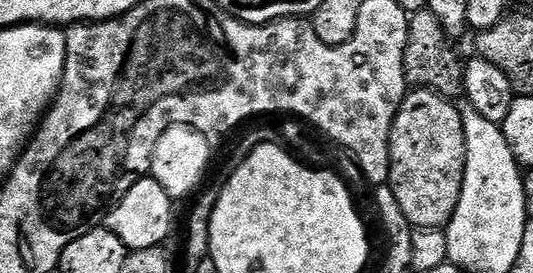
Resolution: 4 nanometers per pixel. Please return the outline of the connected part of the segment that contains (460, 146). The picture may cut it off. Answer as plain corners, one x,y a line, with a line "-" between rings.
412,89
400,105
392,128
388,180
402,215
418,229
444,229
458,207
466,167
466,139
460,109
428,89

